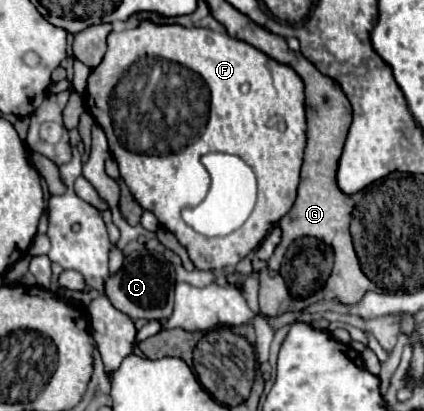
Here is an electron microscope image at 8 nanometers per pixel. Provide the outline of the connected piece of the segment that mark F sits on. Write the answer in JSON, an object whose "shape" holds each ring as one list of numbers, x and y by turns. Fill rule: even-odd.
{"shape":[[141,20,137,28,111,32,107,36,107,52,101,64,93,68,87,78,85,108,103,128,111,146,111,154,119,164,121,178,125,180,133,198,141,204,143,210,153,212,163,228,167,228,177,236,177,240,185,246,191,262,199,270,217,270,223,266,235,266,241,258,245,258,251,250,255,250,261,244,261,240,291,210,295,202,307,130,303,82,297,76,297,72,293,72,293,68,269,58,265,52,257,50,255,46,243,40,231,38,221,32,213,32,209,28,183,28,179,24,159,26,149,20],[243,82,251,84,251,90,247,94,239,90],[145,100,149,100,149,112,157,116,155,134,151,128,151,138,147,146,145,146],[273,116,281,116,285,120,285,130,277,132,269,126,269,120],[209,152,227,152,243,158,253,168,259,186,253,216,249,216,249,220,241,228,237,228,237,232,231,232,229,236,223,238,207,238,189,228,181,218,183,208,189,208,189,204,195,206,193,204,195,200,191,196,193,192,197,194,199,186,197,184,199,160]]}

